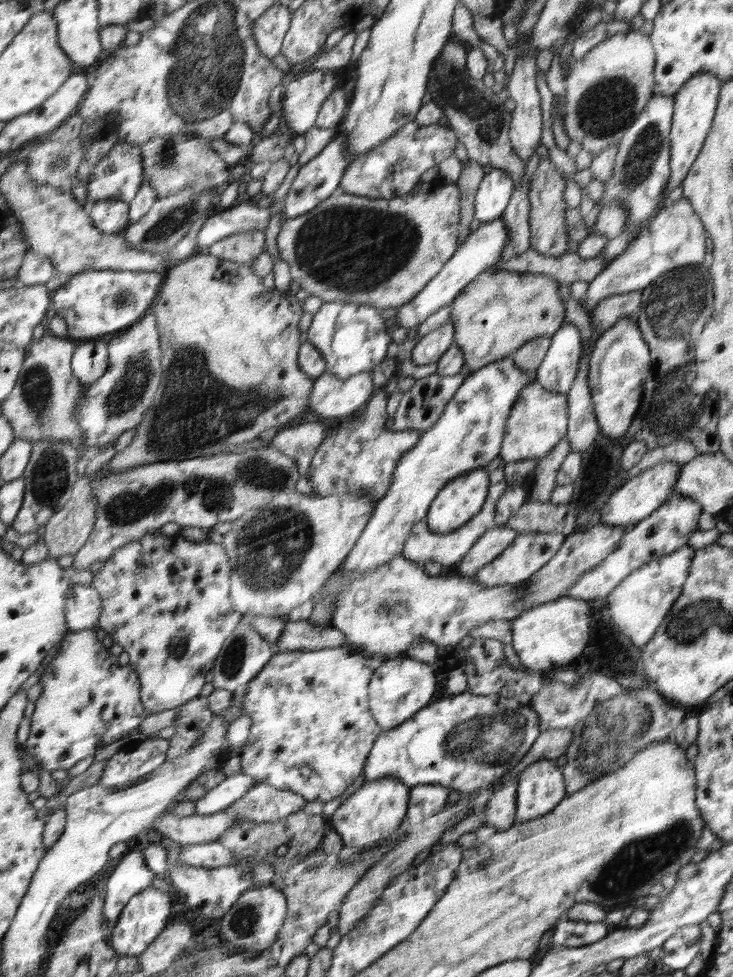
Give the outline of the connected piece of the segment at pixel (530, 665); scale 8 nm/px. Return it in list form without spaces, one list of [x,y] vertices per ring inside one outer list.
[[[570,595],[539,604],[512,621],[513,646],[520,664],[528,670],[550,672],[580,656],[590,636],[590,608]]]

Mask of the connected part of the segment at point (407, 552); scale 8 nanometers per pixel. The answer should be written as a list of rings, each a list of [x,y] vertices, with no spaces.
[[[496,457],[492,462],[489,462],[484,468],[488,470],[489,476],[489,489],[480,512],[475,514],[466,525],[462,525],[460,529],[456,529],[453,533],[438,534],[432,532],[427,525],[426,517],[421,521],[418,521],[404,543],[402,549],[402,556],[410,559],[412,562],[416,562],[424,565],[425,562],[434,561],[445,566],[446,569],[456,564],[458,560],[461,560],[474,544],[486,533],[490,528],[494,527],[493,518],[496,514],[496,508],[498,506],[499,498],[502,497],[506,490],[506,482],[504,482],[504,466],[506,462],[502,457]]]

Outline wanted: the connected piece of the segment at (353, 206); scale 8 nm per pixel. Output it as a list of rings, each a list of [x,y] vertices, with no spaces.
[[[448,184],[442,188],[436,188],[432,192],[426,192],[422,196],[422,188],[418,186],[414,190],[414,195],[411,193],[402,197],[392,199],[370,199],[369,197],[337,193],[324,200],[314,210],[310,210],[303,216],[287,219],[282,223],[280,233],[276,237],[276,250],[278,255],[288,263],[290,267],[291,280],[295,288],[302,290],[302,294],[319,296],[324,303],[352,302],[356,305],[375,307],[377,310],[400,308],[407,303],[410,303],[438,273],[451,260],[454,253],[457,253],[460,242],[460,222],[461,222],[461,190],[456,184]]]

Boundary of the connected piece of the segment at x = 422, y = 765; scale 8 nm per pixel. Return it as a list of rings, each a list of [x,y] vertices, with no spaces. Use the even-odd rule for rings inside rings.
[[[469,691],[452,695],[422,709],[417,717],[410,718],[410,721],[406,721],[403,725],[399,725],[397,729],[391,729],[385,734],[382,734],[374,745],[369,760],[366,761],[365,780],[373,781],[381,779],[382,777],[394,777],[401,780],[410,788],[417,785],[439,785],[448,787],[451,791],[459,791],[462,795],[476,793],[476,791],[490,787],[493,785],[493,782],[500,781],[502,777],[506,776],[506,774],[526,756],[526,753],[532,748],[533,742],[542,734],[540,725],[540,716],[537,712],[530,705],[520,704],[518,697],[508,700],[500,698],[498,695],[474,695]]]

